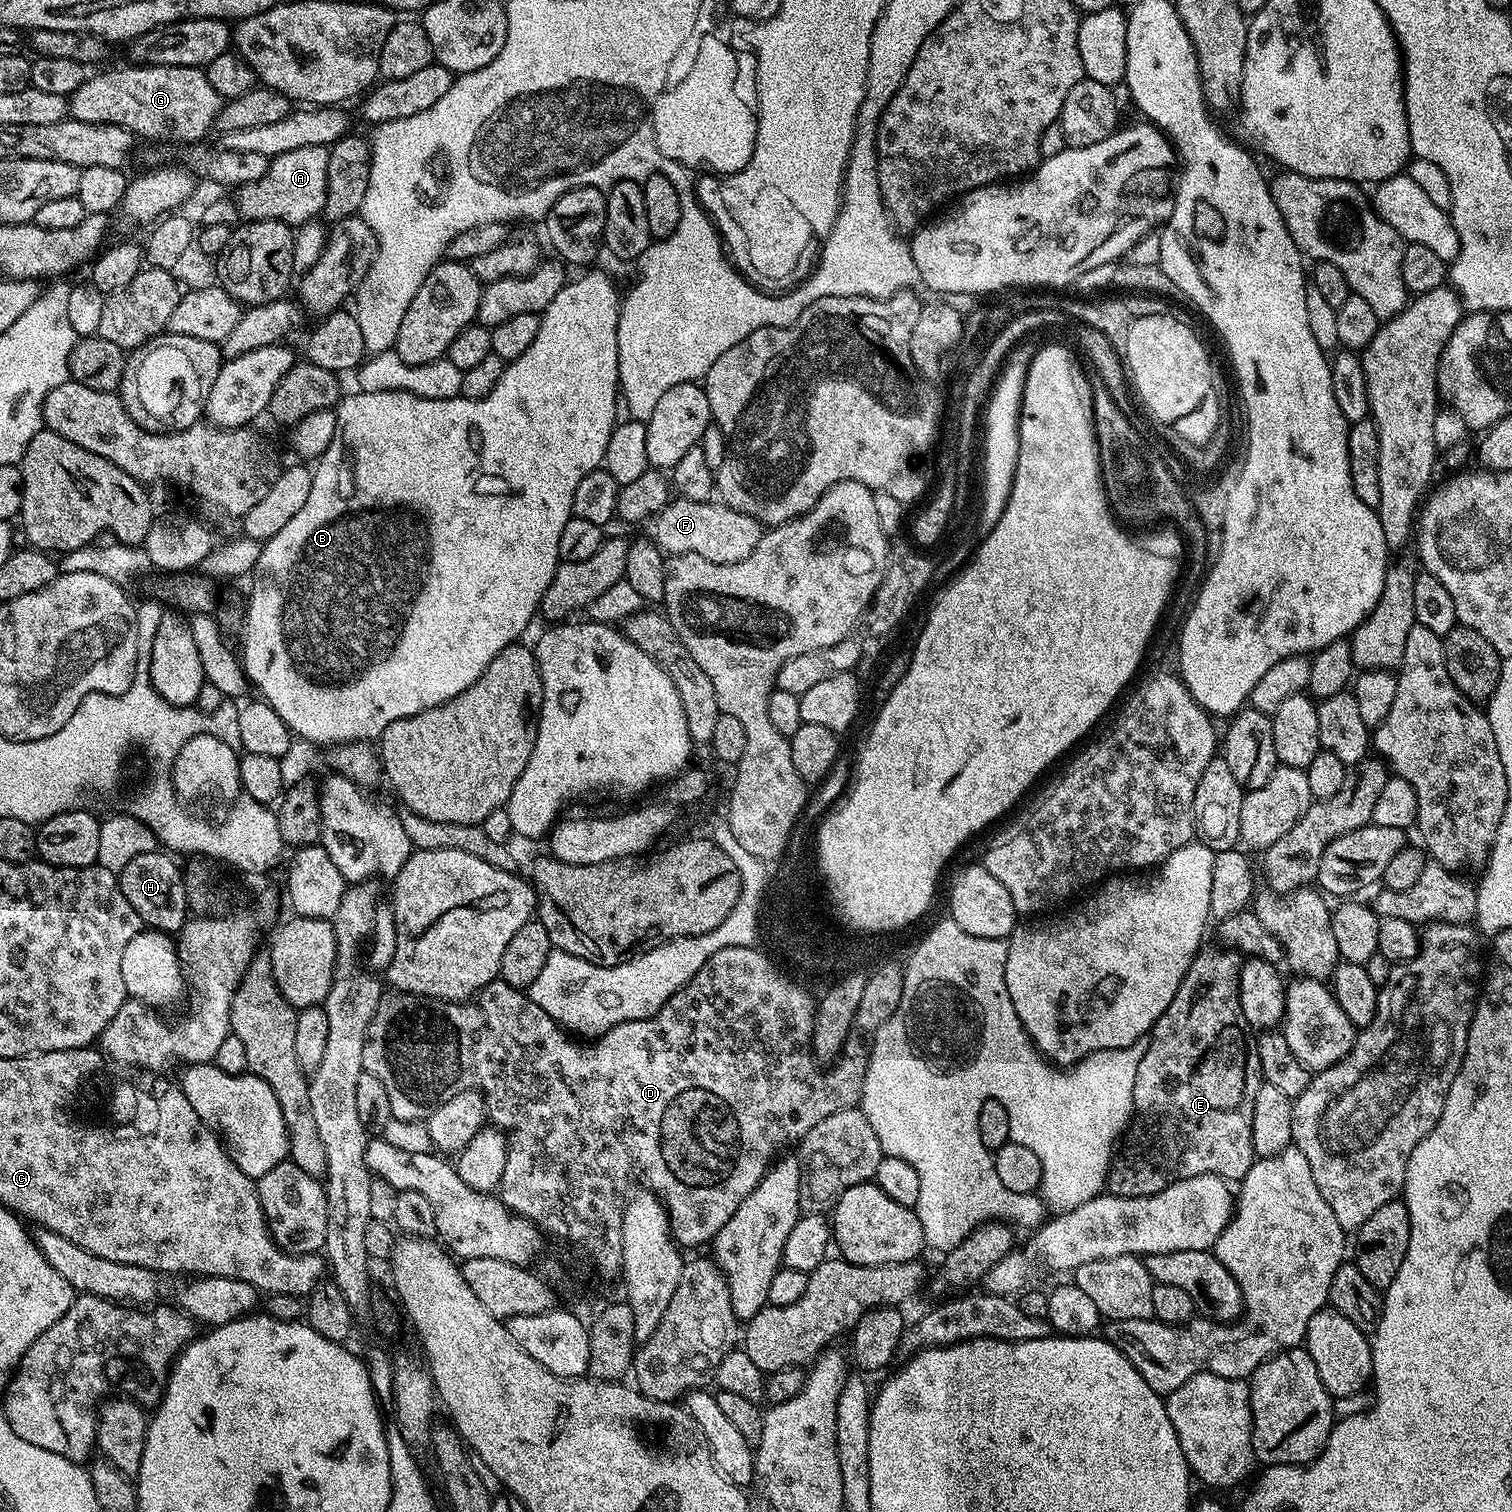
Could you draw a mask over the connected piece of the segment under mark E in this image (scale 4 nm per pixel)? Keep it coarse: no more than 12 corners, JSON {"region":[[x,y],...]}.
{"region":[[1201,947],[1147,1037],[1113,1196],[1239,1182],[1262,1073],[1242,956]]}

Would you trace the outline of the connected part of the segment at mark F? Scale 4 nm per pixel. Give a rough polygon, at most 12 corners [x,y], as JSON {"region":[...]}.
{"region":[[669,499],[654,517],[665,554],[750,558],[762,525],[722,502]]}

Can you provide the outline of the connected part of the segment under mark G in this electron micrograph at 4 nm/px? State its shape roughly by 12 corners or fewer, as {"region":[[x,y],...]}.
{"region":[[142,64],[89,75],[78,122],[191,146],[222,97],[204,68]]}

